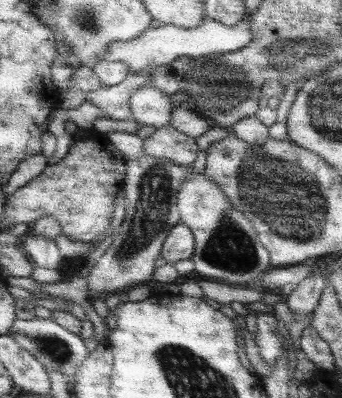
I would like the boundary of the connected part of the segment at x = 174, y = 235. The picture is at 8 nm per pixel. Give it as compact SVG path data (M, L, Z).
M178 222L167 232L158 257L171 264L183 261L192 256L193 246L194 239L190 229Z

